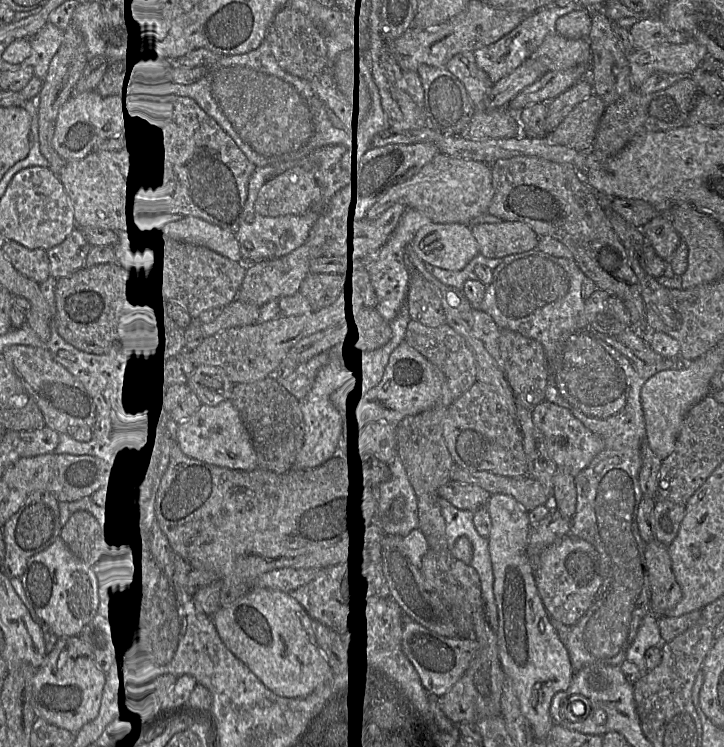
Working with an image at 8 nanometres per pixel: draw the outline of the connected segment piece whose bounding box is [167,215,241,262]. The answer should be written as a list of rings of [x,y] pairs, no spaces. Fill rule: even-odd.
[[[187,215],[171,220],[167,226],[173,239],[204,246],[232,261],[241,262],[236,235],[202,218]]]

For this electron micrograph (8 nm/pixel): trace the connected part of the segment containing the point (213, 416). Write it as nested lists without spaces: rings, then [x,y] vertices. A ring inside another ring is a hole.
[[[230,400],[216,406],[202,404],[193,416],[176,426],[176,441],[185,456],[206,464],[240,471],[258,468],[251,436]]]

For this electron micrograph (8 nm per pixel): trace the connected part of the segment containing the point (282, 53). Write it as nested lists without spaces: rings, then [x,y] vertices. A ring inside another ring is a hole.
[[[284,6],[276,13],[266,39],[278,65],[293,76],[311,81],[326,65],[327,45],[320,31],[311,19],[288,6]]]

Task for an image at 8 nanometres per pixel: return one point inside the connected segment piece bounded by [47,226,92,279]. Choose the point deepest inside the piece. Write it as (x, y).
(69, 256)

